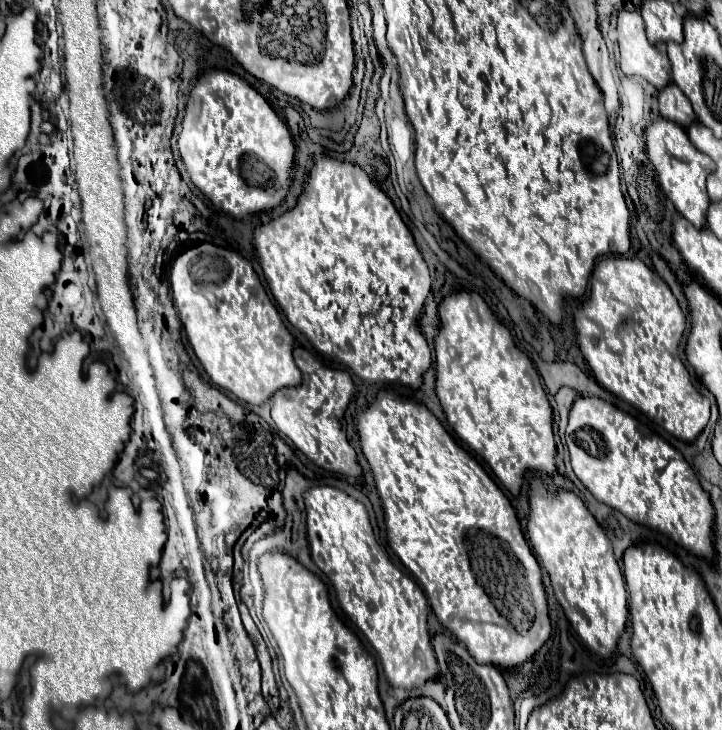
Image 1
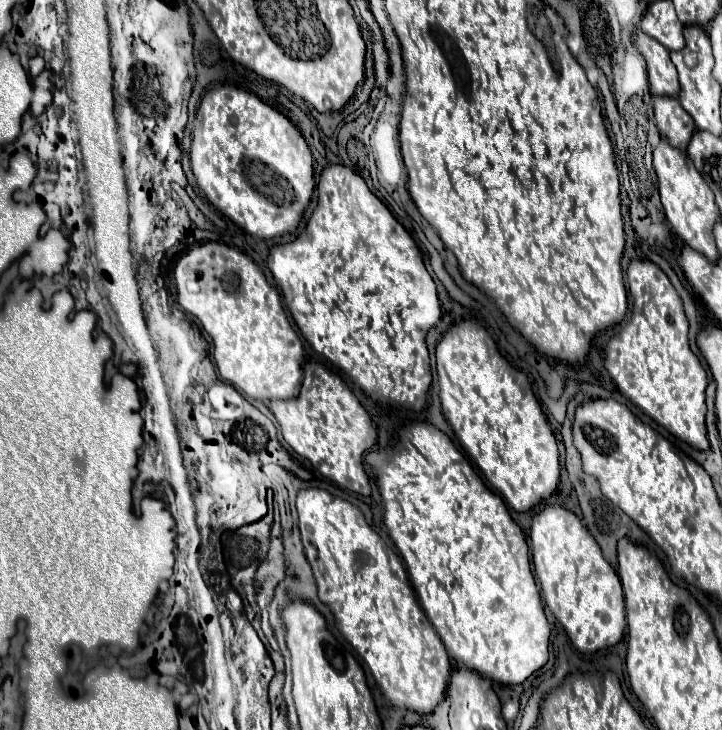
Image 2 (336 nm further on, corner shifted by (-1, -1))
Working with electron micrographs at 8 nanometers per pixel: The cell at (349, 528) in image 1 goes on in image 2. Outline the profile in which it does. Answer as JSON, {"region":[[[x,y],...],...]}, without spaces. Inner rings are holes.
{"region":[[[308,488],[298,492],[296,508],[300,518],[300,534],[306,558],[318,582],[318,596],[324,604],[332,608],[340,632],[364,658],[382,694],[394,706],[410,708],[418,714],[432,712],[444,698],[446,682],[450,676],[450,658],[440,636],[436,634],[434,626],[420,608],[420,602],[416,600],[416,592],[412,590],[404,564],[402,566],[394,564],[394,560],[398,558],[390,558],[386,554],[382,538],[366,524],[364,514],[354,504],[336,498],[326,490]]]}

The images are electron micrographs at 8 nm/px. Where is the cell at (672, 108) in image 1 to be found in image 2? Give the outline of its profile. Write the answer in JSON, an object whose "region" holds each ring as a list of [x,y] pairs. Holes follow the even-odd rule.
{"region":[[[656,96],[654,98],[654,120],[656,120],[660,134],[668,138],[674,148],[686,150],[696,126],[694,126],[692,116],[680,106],[676,98]]]}

